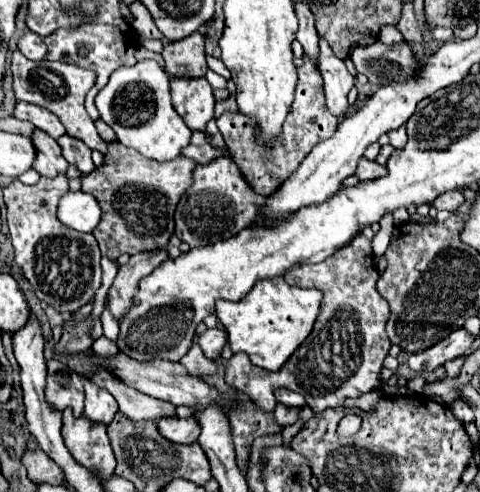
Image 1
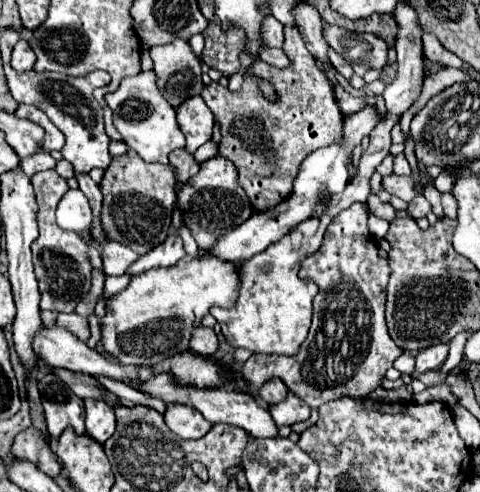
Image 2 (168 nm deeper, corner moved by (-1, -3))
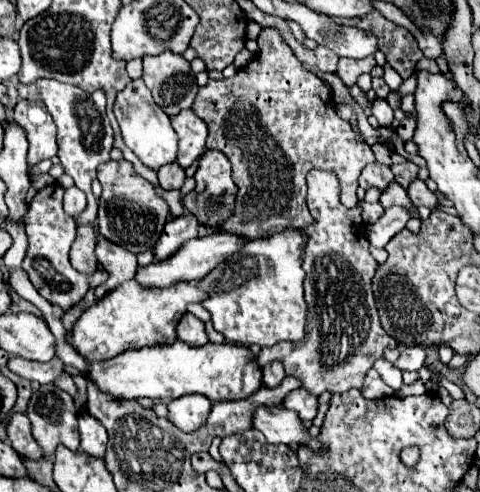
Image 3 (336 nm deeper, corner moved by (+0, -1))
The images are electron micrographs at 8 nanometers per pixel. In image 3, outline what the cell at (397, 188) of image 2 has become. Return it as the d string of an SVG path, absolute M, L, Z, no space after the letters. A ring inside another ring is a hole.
M413 180L411 184L409 184L409 188L407 188L407 194L409 194L409 198L411 198L411 202L419 208L419 206L427 206L427 208L435 208L439 202L437 202L437 196L425 186L425 182L423 180Z

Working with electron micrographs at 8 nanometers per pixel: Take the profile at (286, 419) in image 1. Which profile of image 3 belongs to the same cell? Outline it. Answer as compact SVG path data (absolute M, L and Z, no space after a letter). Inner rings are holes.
M297 388L297 390L293 390L293 394L285 396L285 402L281 406L297 412L303 422L305 420L309 422L317 414L317 396L309 394L305 388Z

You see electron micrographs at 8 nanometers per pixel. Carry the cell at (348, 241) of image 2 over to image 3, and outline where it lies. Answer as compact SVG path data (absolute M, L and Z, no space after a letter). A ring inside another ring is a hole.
M311 170L307 174L307 186L307 206L315 218L313 226L303 228L303 232L309 236L303 258L303 270L307 274L307 336L303 342L293 344L289 354L285 354L285 342L271 348L261 348L257 364L267 366L277 358L281 360L285 374L301 378L305 390L313 390L317 396L323 392L341 394L351 388L361 388L373 364L383 358L387 348L397 348L399 342L379 324L371 290L371 278L379 264L369 252L361 206L341 206L339 182L331 172Z

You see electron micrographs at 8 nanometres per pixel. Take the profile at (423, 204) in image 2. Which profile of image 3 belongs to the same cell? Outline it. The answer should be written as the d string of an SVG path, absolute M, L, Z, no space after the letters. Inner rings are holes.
M391 206L375 224L367 226L367 238L375 248L383 248L393 238L393 234L405 228L409 220L411 220L411 212L407 208Z

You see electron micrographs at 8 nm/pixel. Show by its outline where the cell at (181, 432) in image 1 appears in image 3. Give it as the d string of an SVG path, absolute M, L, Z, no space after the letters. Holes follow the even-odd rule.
M195 394L195 396L181 396L167 404L169 408L169 422L177 426L181 432L199 430L205 424L205 418L211 410L211 400Z

